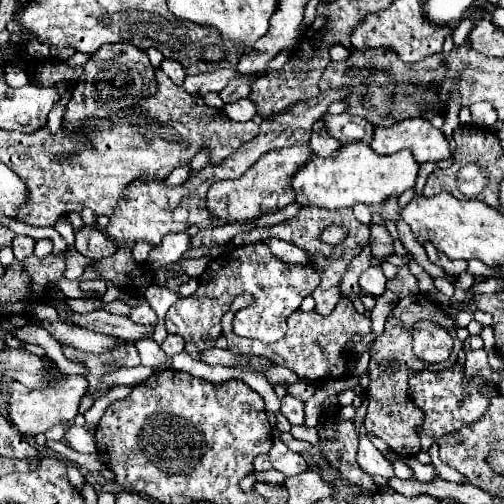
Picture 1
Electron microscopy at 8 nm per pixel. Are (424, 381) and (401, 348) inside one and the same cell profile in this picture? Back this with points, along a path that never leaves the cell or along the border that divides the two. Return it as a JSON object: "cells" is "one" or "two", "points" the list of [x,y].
{"cells":"two","points":[[408,392],[409,380],[413,376],[416,376],[416,373],[422,372],[425,369],[430,370],[430,372],[441,371]]}

